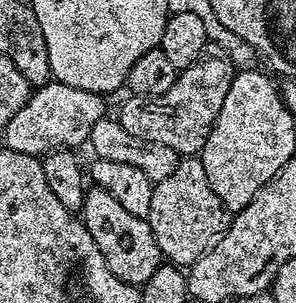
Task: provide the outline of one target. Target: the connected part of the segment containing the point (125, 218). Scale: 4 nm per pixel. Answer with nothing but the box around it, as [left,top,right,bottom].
[78,186,162,286]

